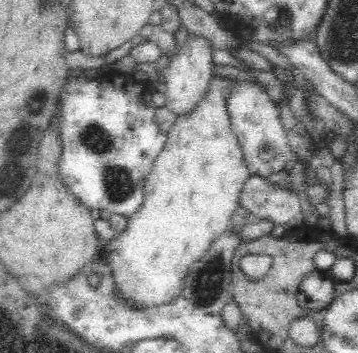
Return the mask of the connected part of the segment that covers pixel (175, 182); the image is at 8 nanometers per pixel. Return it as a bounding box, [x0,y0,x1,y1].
[101,75,253,304]

